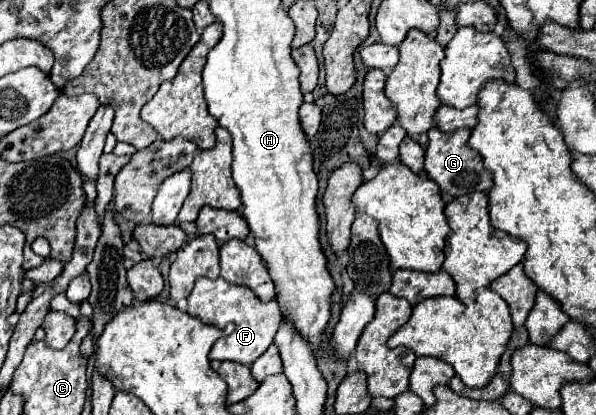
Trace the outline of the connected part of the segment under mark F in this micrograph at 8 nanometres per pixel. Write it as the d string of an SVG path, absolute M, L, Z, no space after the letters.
M197 278L195 288L187 300L189 300L189 310L187 310L189 316L197 316L205 324L217 326L223 332L209 352L211 360L253 364L273 344L273 336L277 334L281 320L279 304L275 300L261 302L247 286L235 286L223 278L217 280Z

